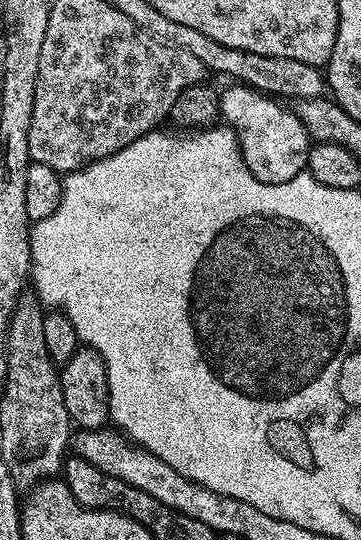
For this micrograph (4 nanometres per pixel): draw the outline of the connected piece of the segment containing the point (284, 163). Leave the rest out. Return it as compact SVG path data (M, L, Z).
M238 83L228 84L228 89L219 93L219 117L225 122L227 128L231 129L237 135L241 155L245 167L251 172L258 181L288 181L304 172L307 168L309 151L313 144L311 137L305 131L301 119L297 119L294 108L287 109L282 100L276 99L263 93L260 89L253 89L249 85L240 85Z

